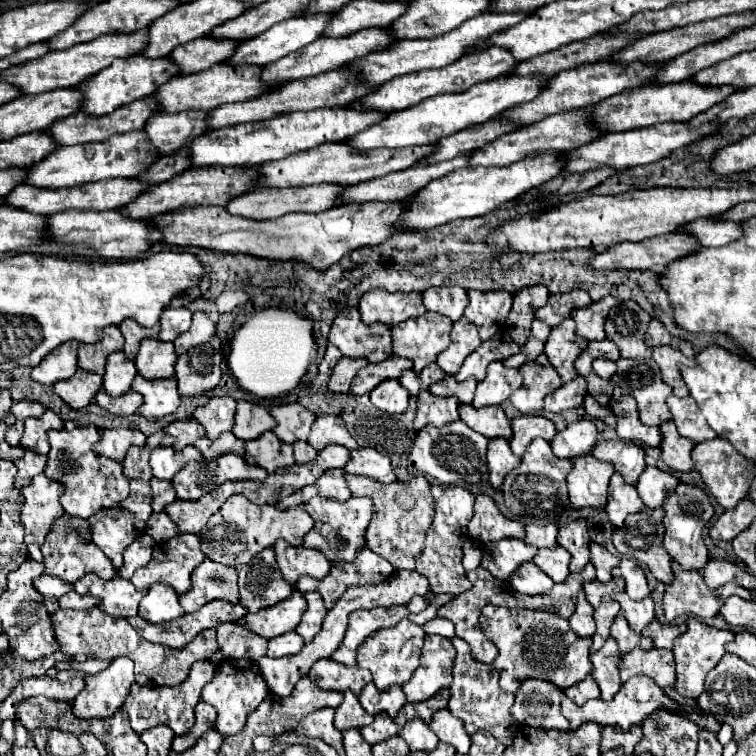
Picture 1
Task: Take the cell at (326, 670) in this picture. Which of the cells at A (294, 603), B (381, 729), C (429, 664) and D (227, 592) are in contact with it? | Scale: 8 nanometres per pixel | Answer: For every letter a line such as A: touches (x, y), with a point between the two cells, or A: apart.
A: apart
B: apart
C: apart
D: apart

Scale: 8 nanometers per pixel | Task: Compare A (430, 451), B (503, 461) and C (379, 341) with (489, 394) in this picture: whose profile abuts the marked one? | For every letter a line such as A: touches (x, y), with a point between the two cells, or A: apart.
A: apart
B: apart
C: apart

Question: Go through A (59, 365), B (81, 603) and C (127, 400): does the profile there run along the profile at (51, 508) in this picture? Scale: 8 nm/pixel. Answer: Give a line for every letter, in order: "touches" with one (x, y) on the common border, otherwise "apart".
A: apart
B: apart
C: apart

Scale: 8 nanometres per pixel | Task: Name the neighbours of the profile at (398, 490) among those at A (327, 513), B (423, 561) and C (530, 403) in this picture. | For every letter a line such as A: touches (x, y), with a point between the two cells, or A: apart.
A: touches (371, 514)
B: touches (428, 527)
C: apart

